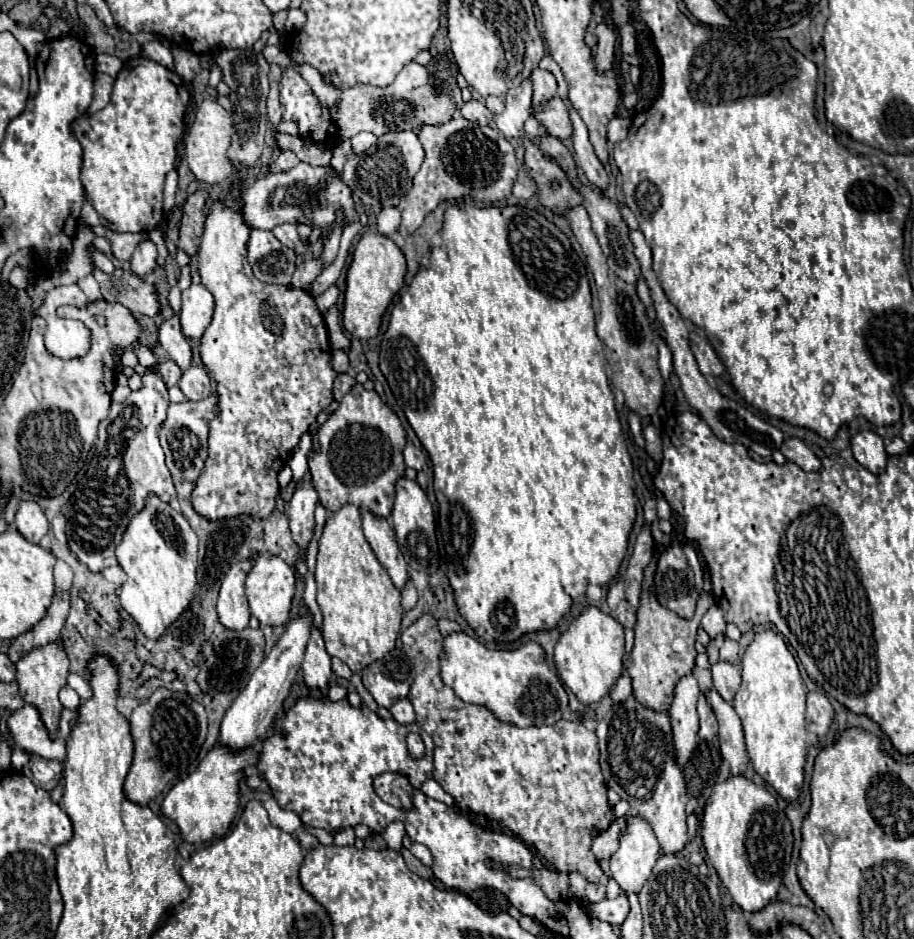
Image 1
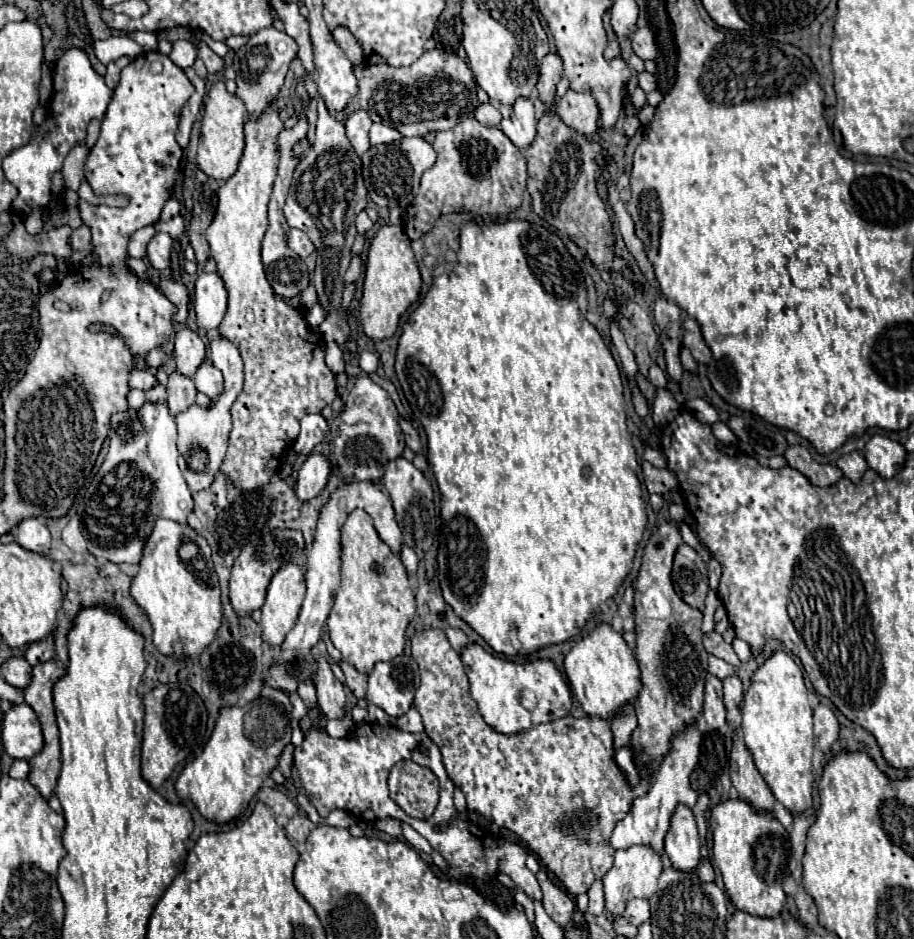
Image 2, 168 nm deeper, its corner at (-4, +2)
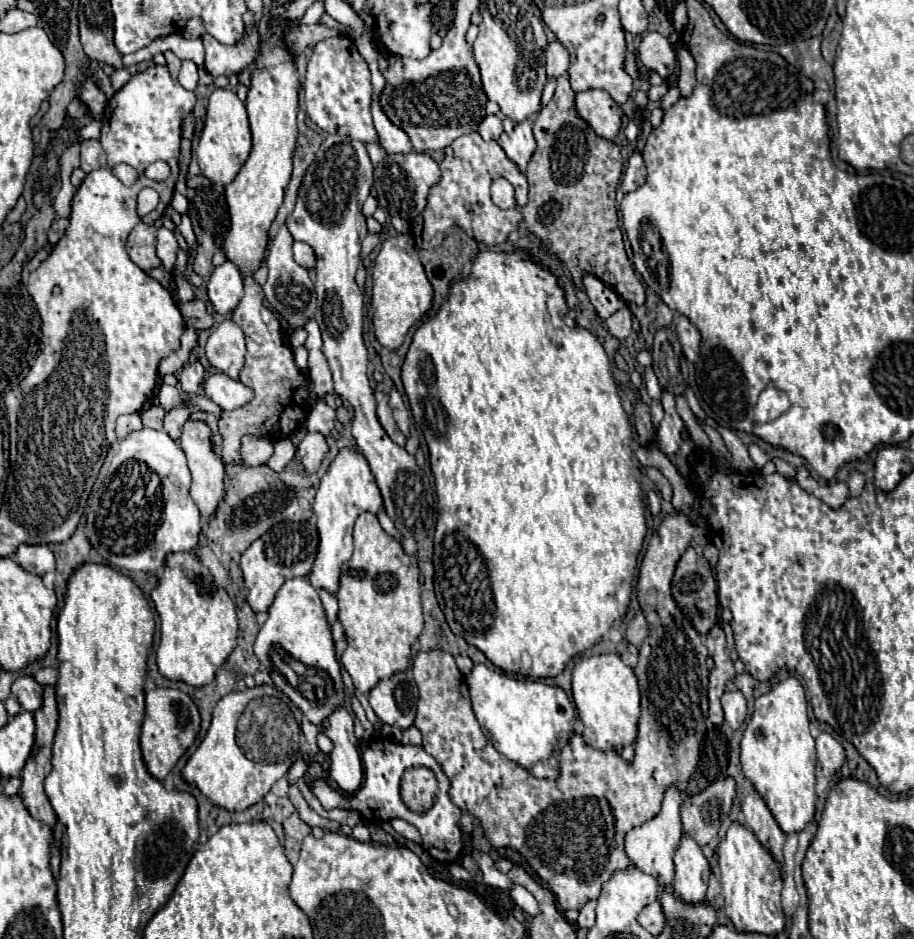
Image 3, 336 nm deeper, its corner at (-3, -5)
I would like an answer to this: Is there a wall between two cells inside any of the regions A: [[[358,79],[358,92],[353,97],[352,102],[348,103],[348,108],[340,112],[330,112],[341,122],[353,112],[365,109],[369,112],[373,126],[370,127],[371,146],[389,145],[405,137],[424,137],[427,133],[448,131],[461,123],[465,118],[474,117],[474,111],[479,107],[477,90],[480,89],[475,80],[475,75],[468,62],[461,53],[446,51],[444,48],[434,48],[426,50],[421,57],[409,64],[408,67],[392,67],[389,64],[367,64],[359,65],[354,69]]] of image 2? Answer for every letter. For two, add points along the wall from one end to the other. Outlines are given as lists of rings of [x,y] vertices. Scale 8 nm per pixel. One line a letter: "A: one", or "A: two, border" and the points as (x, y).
A: two, border (373, 122), (392, 126), (403, 135)

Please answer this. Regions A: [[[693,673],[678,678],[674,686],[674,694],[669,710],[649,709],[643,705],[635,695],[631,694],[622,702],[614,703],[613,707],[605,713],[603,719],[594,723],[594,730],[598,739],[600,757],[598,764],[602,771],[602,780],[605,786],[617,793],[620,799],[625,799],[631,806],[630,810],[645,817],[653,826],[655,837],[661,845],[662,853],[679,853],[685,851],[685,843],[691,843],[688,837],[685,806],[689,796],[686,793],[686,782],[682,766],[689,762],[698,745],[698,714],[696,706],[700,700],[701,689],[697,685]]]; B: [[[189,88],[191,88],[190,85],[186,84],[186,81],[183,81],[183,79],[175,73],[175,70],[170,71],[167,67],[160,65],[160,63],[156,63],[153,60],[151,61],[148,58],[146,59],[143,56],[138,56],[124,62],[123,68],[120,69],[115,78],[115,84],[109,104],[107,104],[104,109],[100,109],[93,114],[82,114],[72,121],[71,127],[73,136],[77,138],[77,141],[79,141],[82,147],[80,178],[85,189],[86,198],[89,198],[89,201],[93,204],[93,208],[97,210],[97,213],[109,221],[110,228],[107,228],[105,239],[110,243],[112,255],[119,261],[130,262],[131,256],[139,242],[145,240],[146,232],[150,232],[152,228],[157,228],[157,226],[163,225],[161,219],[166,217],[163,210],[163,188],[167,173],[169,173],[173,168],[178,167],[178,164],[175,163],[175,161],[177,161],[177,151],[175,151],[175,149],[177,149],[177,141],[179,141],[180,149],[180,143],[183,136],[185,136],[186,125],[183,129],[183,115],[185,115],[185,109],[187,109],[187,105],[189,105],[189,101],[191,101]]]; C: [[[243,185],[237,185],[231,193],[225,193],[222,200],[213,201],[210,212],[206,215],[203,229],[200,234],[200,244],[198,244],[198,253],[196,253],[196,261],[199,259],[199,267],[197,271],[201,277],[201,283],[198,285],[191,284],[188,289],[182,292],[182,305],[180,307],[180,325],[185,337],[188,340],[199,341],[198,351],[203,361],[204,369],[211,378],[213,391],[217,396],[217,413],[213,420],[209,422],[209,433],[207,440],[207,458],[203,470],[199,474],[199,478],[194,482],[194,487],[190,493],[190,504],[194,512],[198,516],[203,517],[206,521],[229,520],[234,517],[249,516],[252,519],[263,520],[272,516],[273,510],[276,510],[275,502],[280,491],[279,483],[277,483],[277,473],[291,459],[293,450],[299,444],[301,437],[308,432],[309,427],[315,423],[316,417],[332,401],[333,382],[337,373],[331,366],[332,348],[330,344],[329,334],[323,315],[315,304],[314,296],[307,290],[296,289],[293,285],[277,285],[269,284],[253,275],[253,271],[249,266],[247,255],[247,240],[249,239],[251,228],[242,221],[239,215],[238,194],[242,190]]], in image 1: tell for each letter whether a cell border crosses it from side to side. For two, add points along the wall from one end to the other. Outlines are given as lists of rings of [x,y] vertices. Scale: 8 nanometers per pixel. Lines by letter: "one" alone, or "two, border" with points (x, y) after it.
A: two, border (668, 712), (672, 737), (675, 743), (676, 762), (681, 766)
B: two, border (110, 228), (116, 231), (142, 232), (145, 234)
C: two, border (200, 284), (210, 292), (213, 298), (213, 309), (211, 319), (199, 341)

